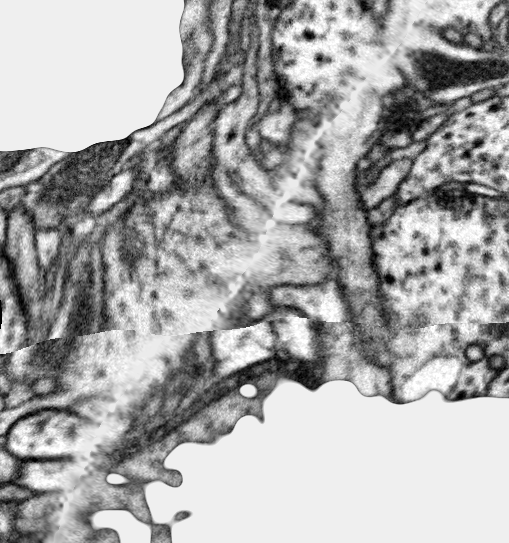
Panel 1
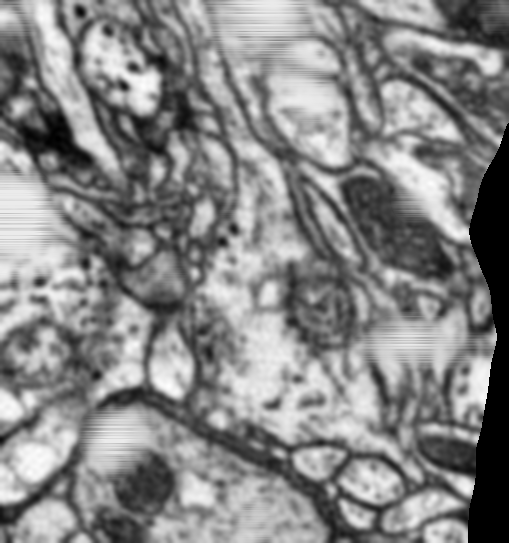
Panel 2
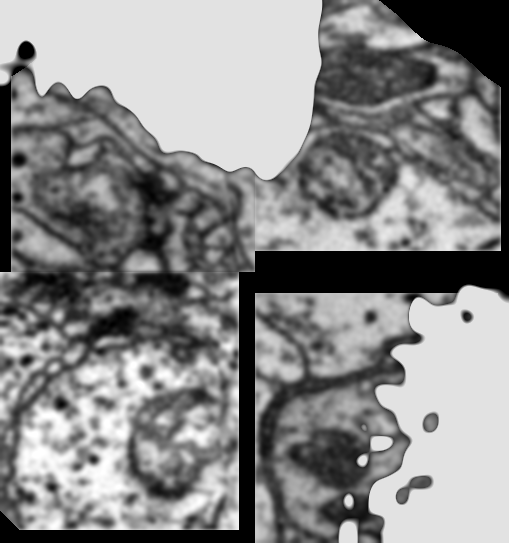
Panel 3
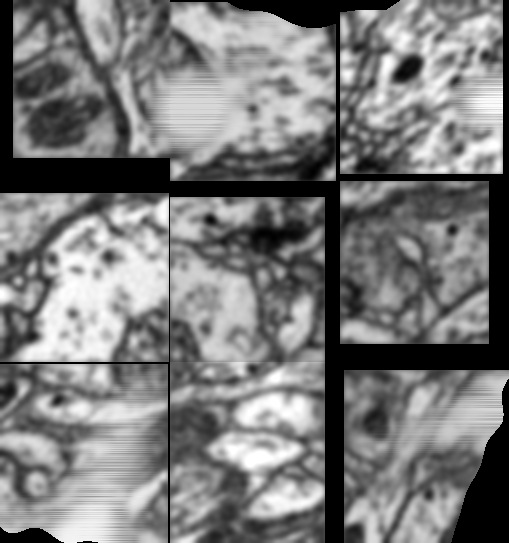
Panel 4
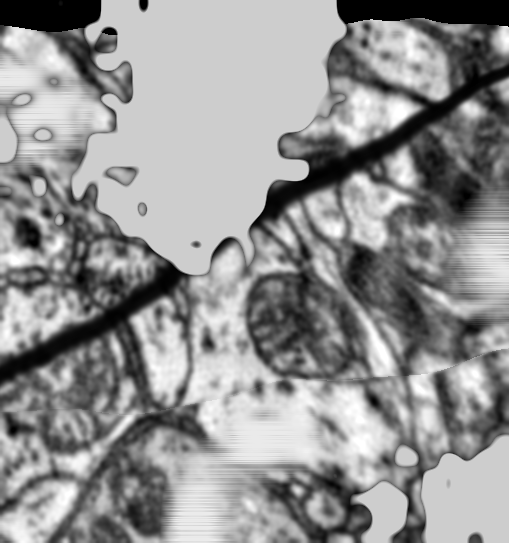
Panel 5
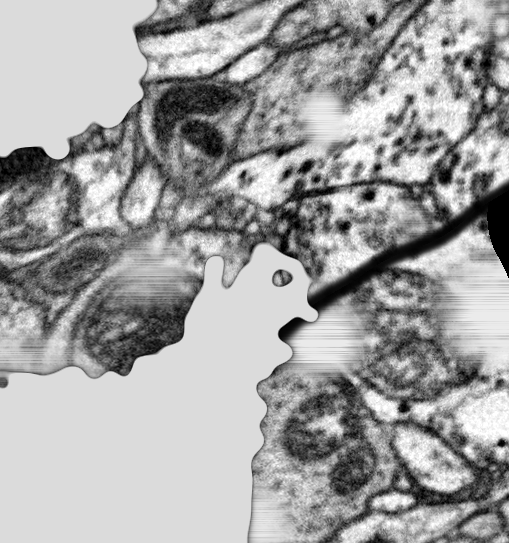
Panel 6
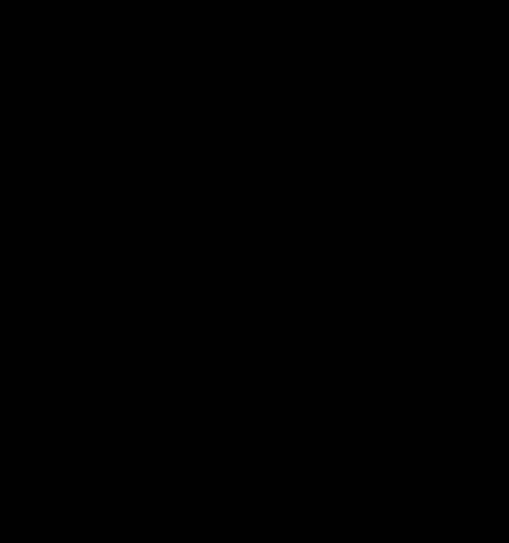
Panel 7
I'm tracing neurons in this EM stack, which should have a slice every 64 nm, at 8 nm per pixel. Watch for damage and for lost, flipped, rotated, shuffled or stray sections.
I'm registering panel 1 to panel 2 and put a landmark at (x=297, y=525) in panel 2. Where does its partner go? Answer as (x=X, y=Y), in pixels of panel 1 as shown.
(x=117, y=503)

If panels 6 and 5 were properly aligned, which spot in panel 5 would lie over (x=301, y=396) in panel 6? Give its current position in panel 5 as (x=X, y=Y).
(x=159, y=458)

